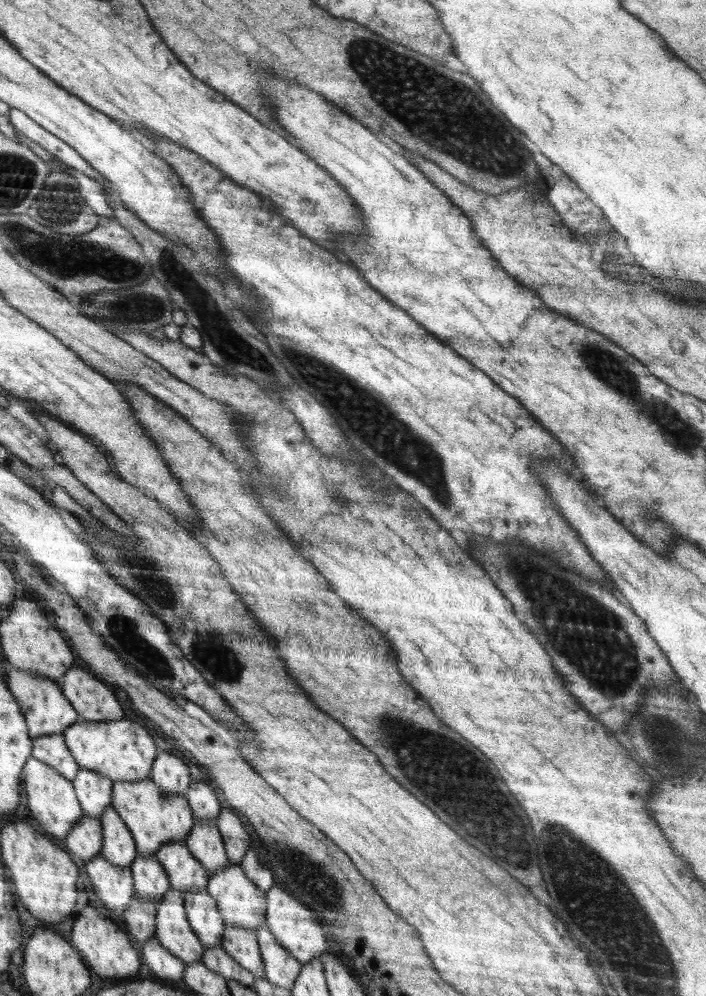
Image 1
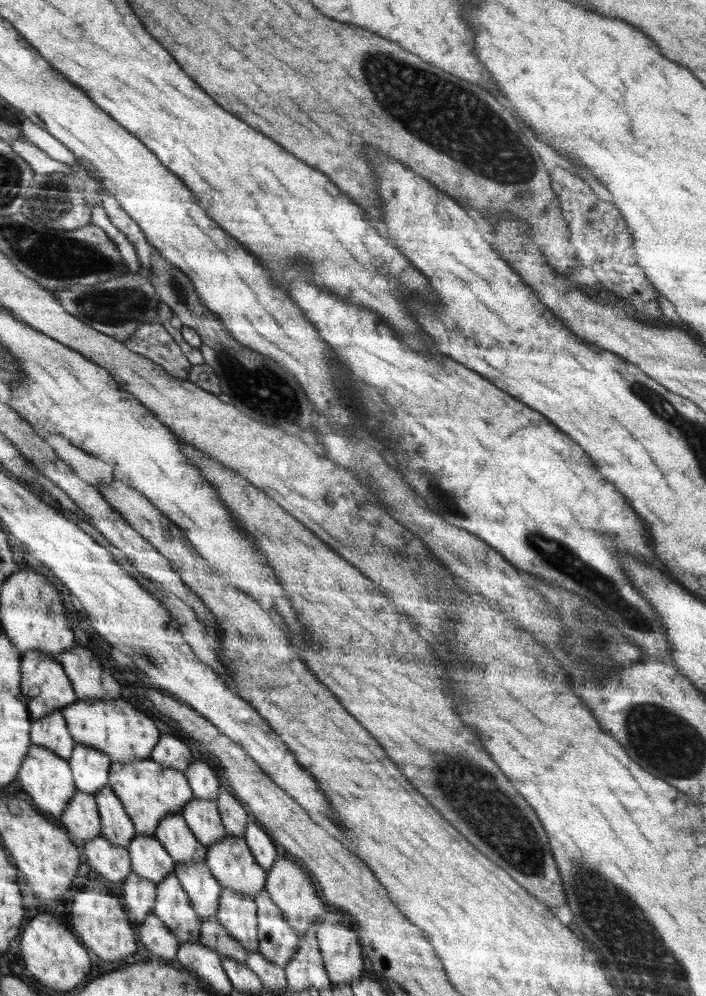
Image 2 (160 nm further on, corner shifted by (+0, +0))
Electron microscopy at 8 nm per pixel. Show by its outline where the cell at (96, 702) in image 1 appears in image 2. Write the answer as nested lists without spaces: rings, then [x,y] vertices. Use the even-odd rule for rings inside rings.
[[[77,644],[76,648],[62,652],[55,659],[63,665],[78,698],[116,700],[120,697],[118,682],[112,674],[104,672],[88,647]]]

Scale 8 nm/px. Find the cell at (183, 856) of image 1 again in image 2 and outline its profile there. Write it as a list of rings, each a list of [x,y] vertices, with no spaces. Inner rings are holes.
[[[170,813],[154,832],[154,836],[164,844],[176,864],[204,861],[207,849],[188,828],[183,813]]]

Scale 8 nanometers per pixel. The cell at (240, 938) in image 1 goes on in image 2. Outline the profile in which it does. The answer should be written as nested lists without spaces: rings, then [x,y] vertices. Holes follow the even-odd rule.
[[[223,888],[216,915],[220,924],[240,942],[246,952],[258,951],[258,906],[252,898],[238,893],[232,889]]]

